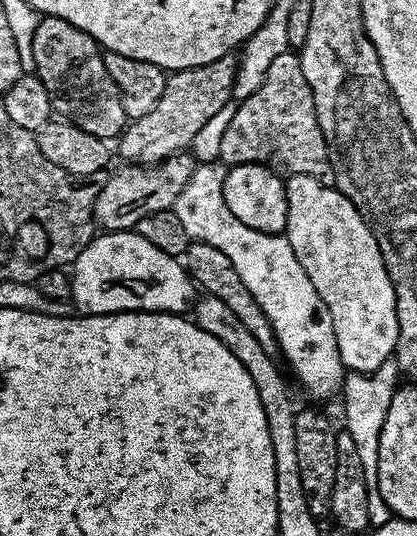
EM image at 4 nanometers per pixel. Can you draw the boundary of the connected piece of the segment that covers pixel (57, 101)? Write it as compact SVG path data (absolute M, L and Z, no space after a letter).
M44 16L40 20L31 46L33 47L34 72L41 79L41 83L45 83L45 87L49 91L52 110L77 127L89 131L89 135L97 135L104 139L118 138L127 128L129 118L123 106L121 91L117 87L113 75L109 75L109 71L105 67L104 50L101 46L89 34L81 31L81 27L73 27L73 23L60 17L48 16Z

